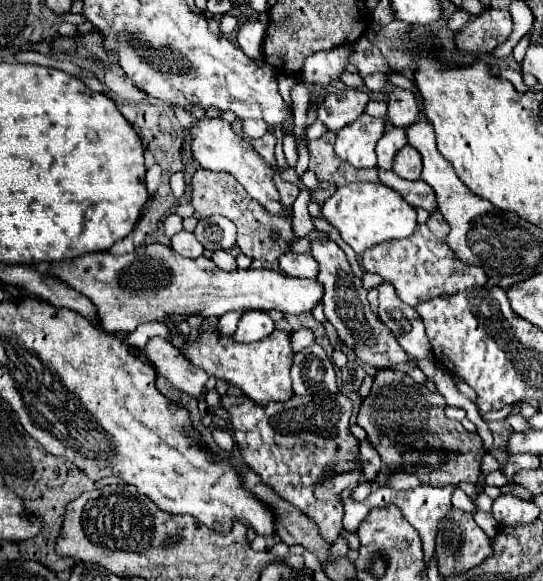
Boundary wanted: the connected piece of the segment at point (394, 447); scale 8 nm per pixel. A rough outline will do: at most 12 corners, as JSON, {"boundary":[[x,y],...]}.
{"boundary":[[375,374],[357,424],[389,468],[409,450],[459,452],[421,484],[477,482],[477,432],[407,374]]}

